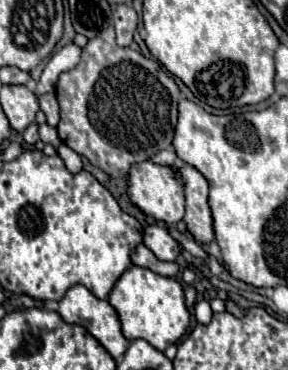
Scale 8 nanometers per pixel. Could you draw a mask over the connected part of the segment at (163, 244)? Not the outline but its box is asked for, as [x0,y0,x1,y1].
[143,225,181,261]

